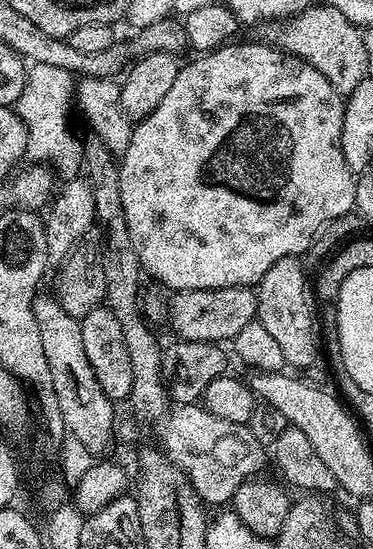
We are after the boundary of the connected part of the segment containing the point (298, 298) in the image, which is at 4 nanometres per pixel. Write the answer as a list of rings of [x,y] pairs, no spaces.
[[[299,256],[278,259],[266,271],[266,275],[262,275],[254,289],[258,320],[262,323],[262,327],[266,327],[266,331],[270,331],[270,336],[282,349],[285,366],[292,368],[293,365],[296,368],[293,370],[296,371],[304,371],[300,369],[314,364],[320,349],[322,353],[320,329],[316,326],[318,302],[310,284],[310,277],[304,274],[300,261]]]

